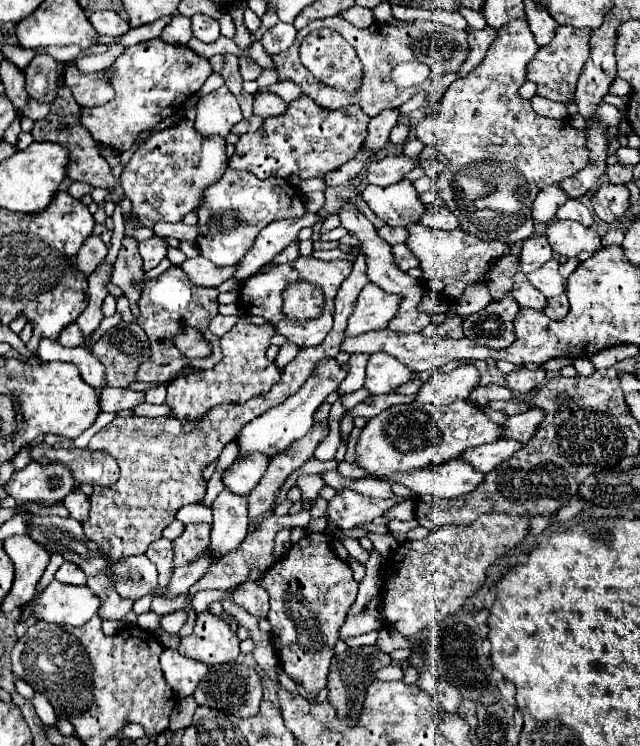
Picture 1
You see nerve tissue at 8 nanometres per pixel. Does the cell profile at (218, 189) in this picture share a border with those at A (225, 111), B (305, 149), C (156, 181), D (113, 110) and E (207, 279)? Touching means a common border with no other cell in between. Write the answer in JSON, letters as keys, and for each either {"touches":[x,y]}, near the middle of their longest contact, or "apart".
{"A":"apart","B":{"touches":[256,175]},"C":{"touches":[208,187]},"D":"apart","E":{"touches":[215,263]}}

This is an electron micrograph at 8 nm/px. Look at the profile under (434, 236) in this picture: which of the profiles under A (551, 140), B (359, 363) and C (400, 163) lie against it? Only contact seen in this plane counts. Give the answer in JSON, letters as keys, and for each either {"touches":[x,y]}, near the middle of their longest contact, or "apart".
{"A":{"touches":[483,239]},"B":"apart","C":"apart"}

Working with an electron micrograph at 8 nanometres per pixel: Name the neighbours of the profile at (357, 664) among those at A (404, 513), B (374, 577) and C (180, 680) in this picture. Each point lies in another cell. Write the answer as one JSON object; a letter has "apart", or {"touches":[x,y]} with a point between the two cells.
{"A":"apart","B":"apart","C":"apart"}

